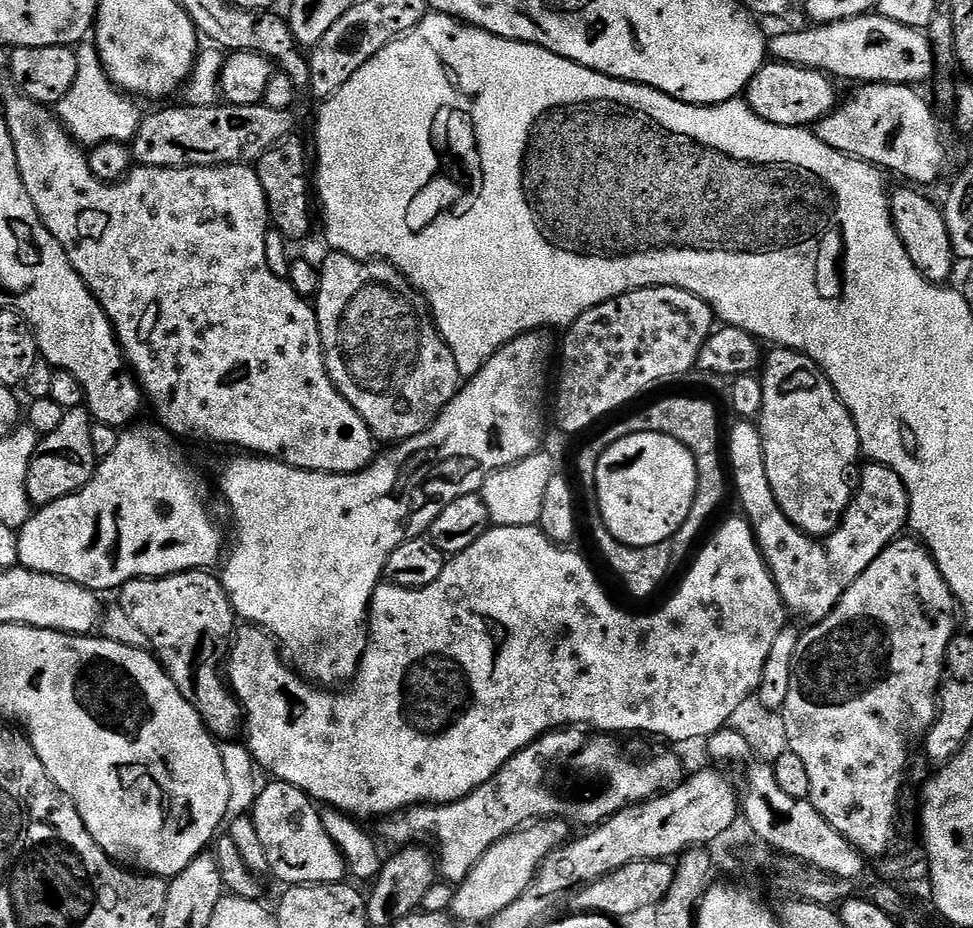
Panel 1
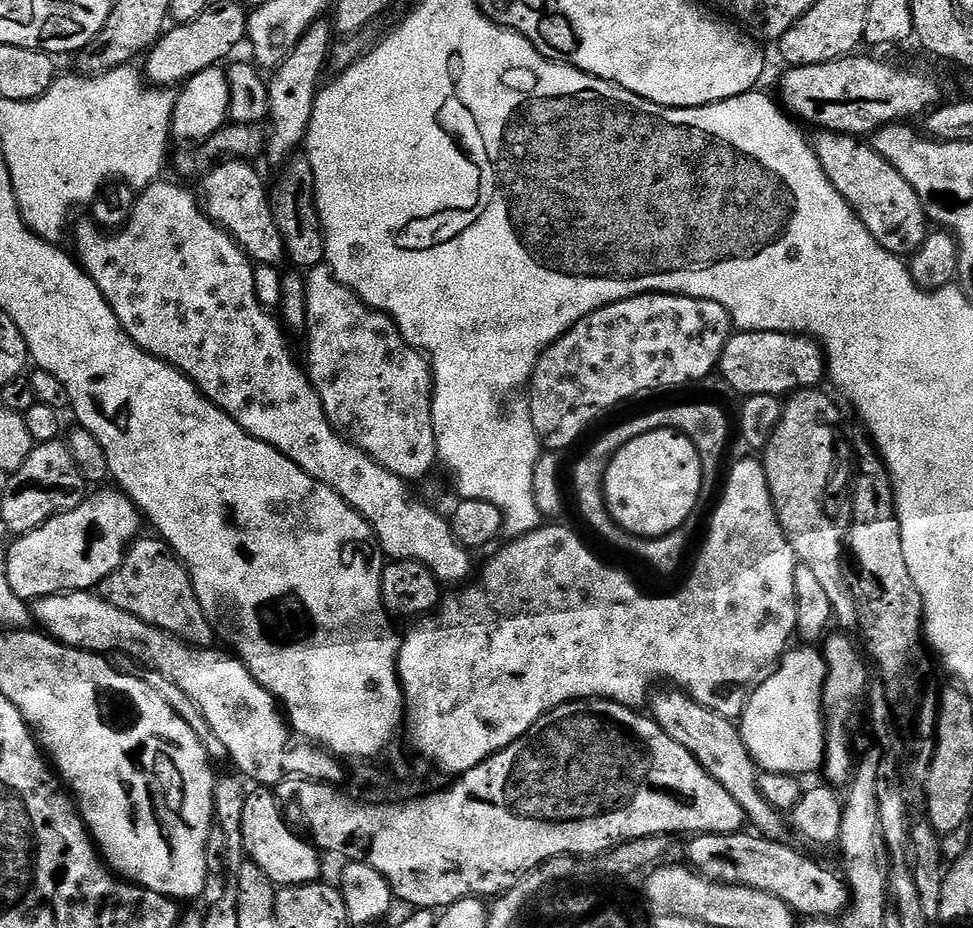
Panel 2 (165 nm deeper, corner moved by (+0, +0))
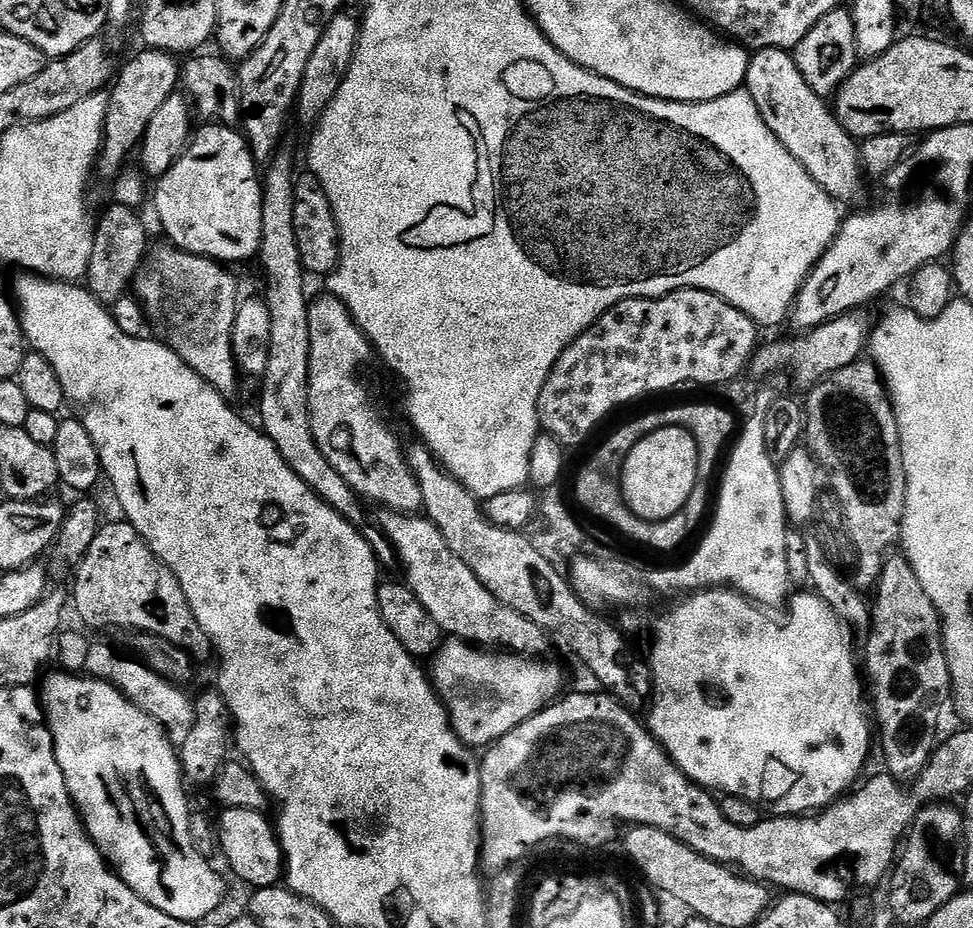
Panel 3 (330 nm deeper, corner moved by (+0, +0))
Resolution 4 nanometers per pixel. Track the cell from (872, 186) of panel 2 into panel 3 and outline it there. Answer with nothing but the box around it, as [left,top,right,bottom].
[746,48,866,202]

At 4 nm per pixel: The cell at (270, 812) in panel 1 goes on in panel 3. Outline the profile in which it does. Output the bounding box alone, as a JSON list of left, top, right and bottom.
[218,808,284,889]

